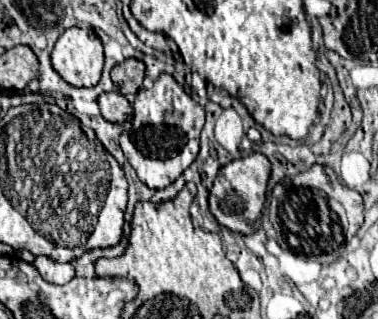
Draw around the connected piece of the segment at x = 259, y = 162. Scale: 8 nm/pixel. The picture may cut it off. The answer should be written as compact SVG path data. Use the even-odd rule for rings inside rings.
M251 154L247 158L239 158L223 166L209 194L209 208L215 220L221 226L229 228L231 232L239 232L239 234L257 232L261 226L261 212L265 206L269 174L271 174L271 162L263 154Z

